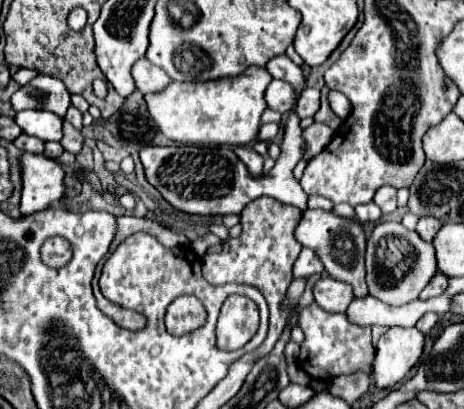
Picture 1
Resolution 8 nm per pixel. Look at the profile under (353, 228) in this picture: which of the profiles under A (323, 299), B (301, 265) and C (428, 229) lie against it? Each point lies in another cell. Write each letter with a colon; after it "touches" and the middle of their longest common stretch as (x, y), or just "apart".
A: touches (341, 281)
B: touches (317, 254)
C: apart

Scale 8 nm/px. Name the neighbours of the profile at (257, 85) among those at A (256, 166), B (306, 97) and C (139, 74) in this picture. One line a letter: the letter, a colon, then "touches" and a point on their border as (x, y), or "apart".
A: touches (241, 145)
B: apart
C: touches (157, 90)

